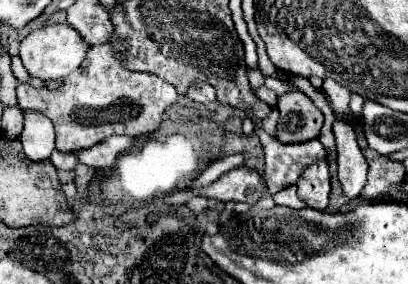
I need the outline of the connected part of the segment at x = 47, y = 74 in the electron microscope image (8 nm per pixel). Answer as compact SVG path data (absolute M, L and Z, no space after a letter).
M54 24L40 28L36 32L30 32L22 44L20 44L20 58L28 70L30 76L36 76L40 80L62 80L72 70L76 70L82 60L86 58L90 44L68 24Z

